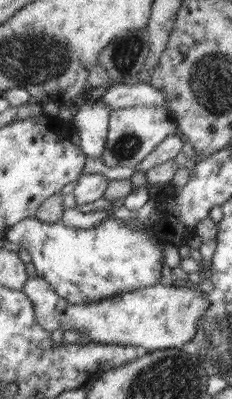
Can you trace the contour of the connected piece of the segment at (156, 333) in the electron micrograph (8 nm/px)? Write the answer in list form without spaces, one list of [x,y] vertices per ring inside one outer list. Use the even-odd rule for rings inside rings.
[[[42,278],[27,279],[22,290],[34,306],[34,319],[46,331],[77,330],[89,334],[93,342],[143,346],[150,351],[189,348],[196,335],[199,319],[206,313],[210,301],[207,294],[190,287],[163,285],[143,287],[119,293],[88,304],[69,304]]]

